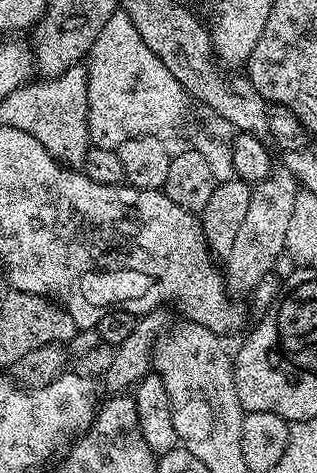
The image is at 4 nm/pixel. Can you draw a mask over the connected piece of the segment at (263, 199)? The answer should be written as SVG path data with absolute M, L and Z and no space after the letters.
M282 164L277 165L268 173L267 178L252 186L250 204L242 225L238 228L238 236L234 239L234 248L226 256L226 289L229 295L247 296L252 289L266 276L273 271L280 254L285 253L284 245L286 236L293 229L296 214L296 190L298 183L296 177Z

